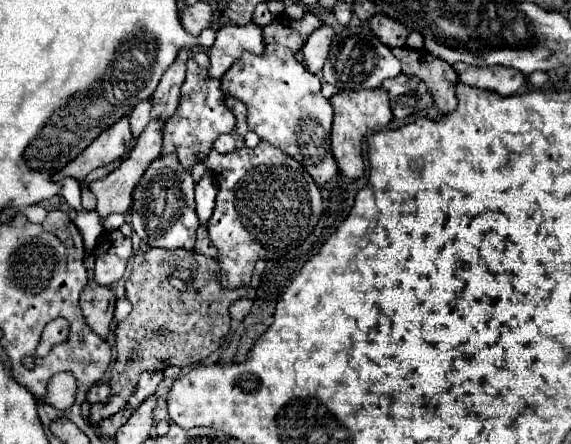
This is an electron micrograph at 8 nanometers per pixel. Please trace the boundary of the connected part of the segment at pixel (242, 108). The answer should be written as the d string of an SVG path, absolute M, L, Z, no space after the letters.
M226 96L226 104L228 104L228 108L234 112L234 116L236 116L236 128L238 128L238 134L240 136L244 136L246 132L248 132L248 128L246 128L246 104L242 102L242 100L238 100L238 98L234 98L234 96Z

